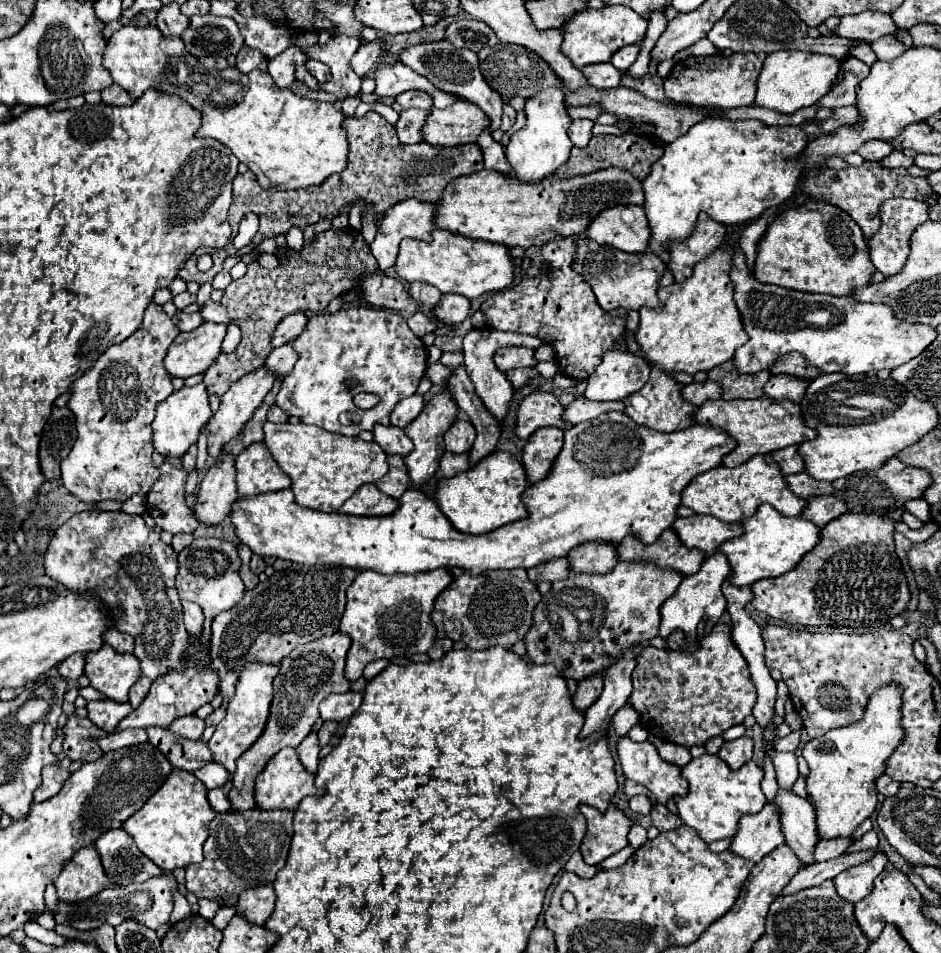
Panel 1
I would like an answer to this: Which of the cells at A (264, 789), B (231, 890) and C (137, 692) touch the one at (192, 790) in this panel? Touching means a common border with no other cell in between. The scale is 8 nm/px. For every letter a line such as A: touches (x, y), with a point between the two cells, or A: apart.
A: apart
B: touches (203, 844)
C: apart

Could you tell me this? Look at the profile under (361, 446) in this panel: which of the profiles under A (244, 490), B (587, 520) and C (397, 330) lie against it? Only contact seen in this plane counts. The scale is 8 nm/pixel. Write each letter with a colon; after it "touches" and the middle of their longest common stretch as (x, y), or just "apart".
A: touches (277, 463)
B: touches (307, 507)
C: touches (328, 430)

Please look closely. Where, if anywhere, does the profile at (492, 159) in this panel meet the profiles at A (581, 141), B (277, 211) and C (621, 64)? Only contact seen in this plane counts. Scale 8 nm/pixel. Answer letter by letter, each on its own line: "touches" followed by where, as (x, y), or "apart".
A: apart
B: touches (481, 154)
C: apart

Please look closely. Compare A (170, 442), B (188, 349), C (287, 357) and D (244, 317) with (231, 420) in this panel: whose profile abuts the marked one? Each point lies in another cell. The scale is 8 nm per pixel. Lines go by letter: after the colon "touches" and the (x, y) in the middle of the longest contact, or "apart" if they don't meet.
A: touches (207, 420)
B: apart
C: touches (271, 369)
D: touches (240, 378)

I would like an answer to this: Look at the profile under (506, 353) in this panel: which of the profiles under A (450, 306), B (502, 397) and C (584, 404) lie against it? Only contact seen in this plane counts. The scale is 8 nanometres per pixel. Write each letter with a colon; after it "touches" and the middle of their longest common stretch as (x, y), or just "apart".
A: apart
B: touches (506, 346)
C: apart

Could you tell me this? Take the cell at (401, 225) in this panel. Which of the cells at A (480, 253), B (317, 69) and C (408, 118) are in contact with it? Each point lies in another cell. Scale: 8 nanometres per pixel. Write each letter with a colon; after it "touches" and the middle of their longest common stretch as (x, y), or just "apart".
A: touches (412, 238)
B: apart
C: apart

